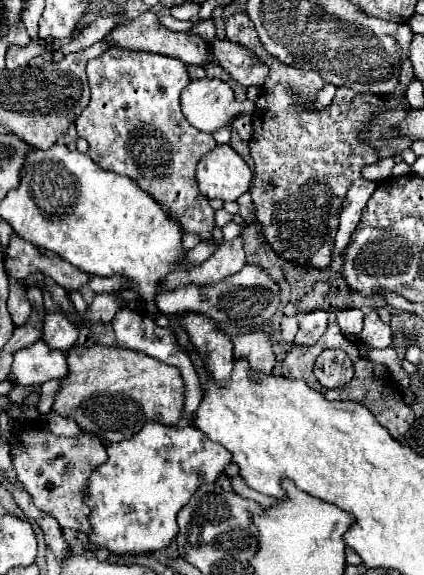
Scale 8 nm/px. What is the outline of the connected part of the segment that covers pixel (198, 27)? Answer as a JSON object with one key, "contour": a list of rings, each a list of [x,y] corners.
{"contour":[[[211,20],[195,24],[189,32],[191,32],[191,34],[197,34],[197,36],[201,36],[201,38],[205,38],[207,42],[211,42],[211,40],[215,38],[215,26],[213,26],[213,22],[211,22]]]}

